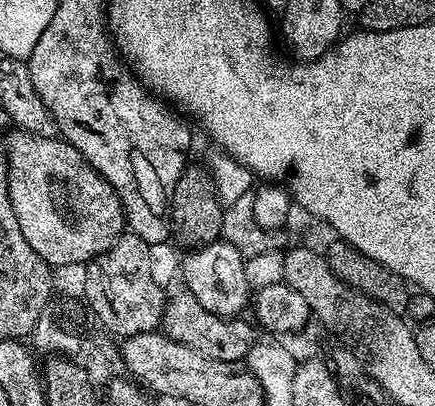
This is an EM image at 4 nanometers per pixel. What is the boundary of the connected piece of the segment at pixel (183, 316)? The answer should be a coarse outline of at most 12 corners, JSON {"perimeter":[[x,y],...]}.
{"perimeter":[[190,293],[166,300],[162,334],[239,363],[257,341],[246,318],[209,313]]}

